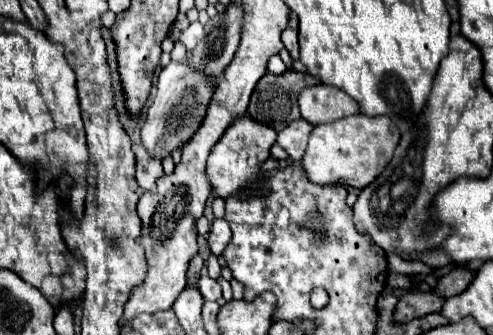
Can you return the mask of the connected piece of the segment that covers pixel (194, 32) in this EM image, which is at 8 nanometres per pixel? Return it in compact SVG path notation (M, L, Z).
M194 22L180 34L178 40L186 46L186 50L192 50L202 38L204 38L204 26L200 22Z

